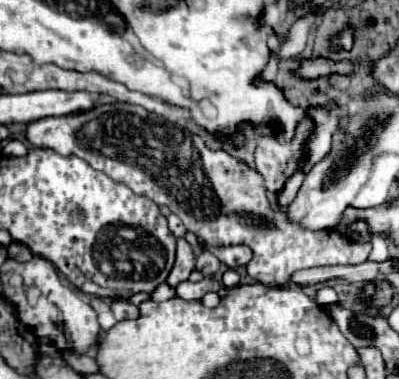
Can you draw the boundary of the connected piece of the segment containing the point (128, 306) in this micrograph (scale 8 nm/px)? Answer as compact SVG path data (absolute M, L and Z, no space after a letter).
M113 300L111 310L113 310L117 320L127 320L127 318L137 318L139 316L139 308L135 304L131 304L129 300Z

